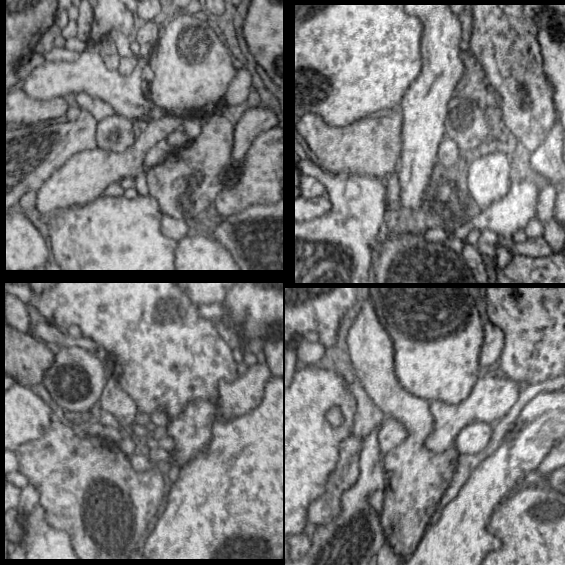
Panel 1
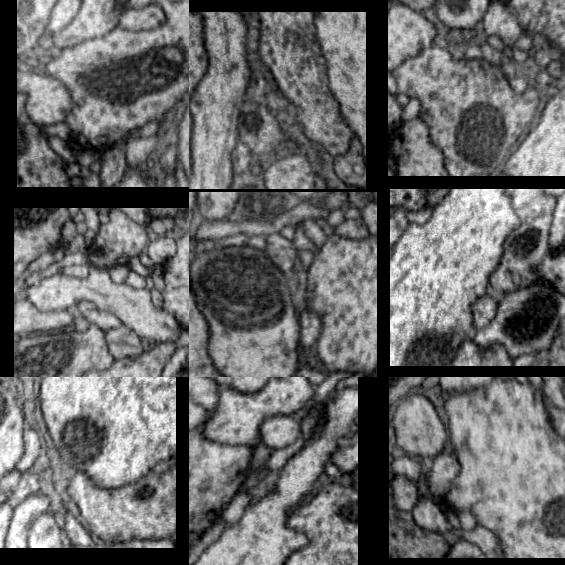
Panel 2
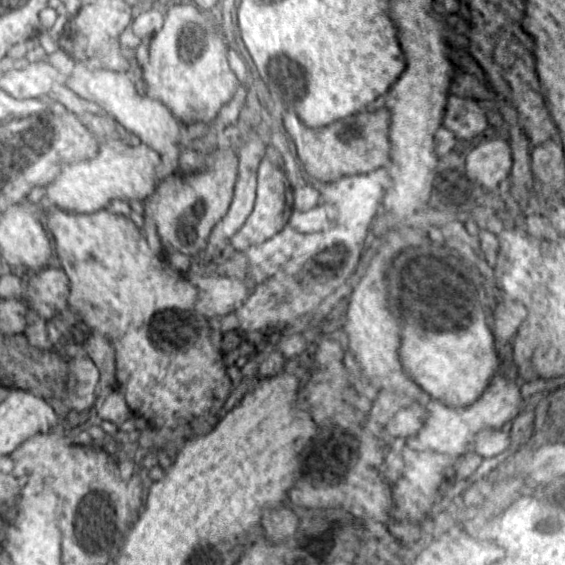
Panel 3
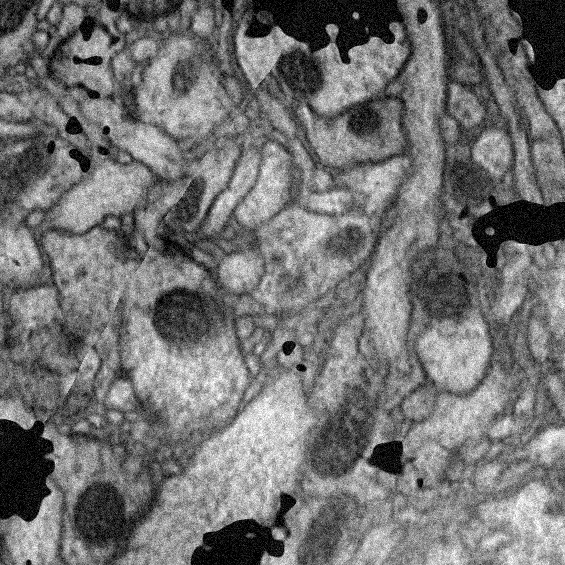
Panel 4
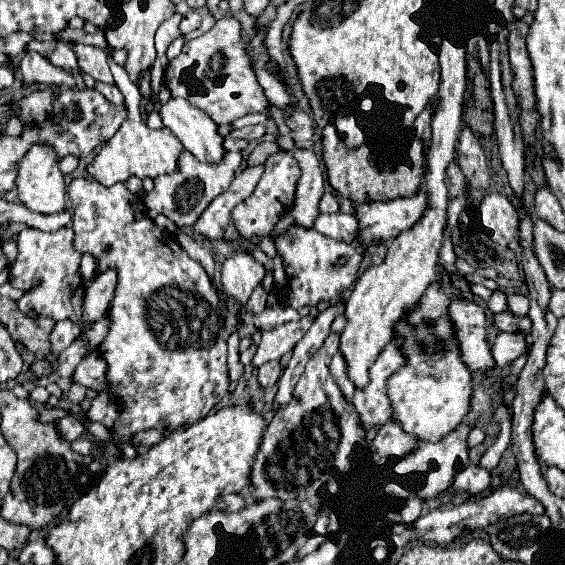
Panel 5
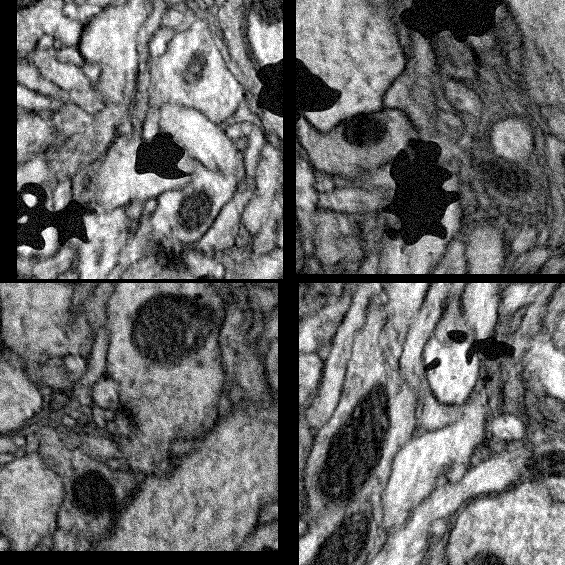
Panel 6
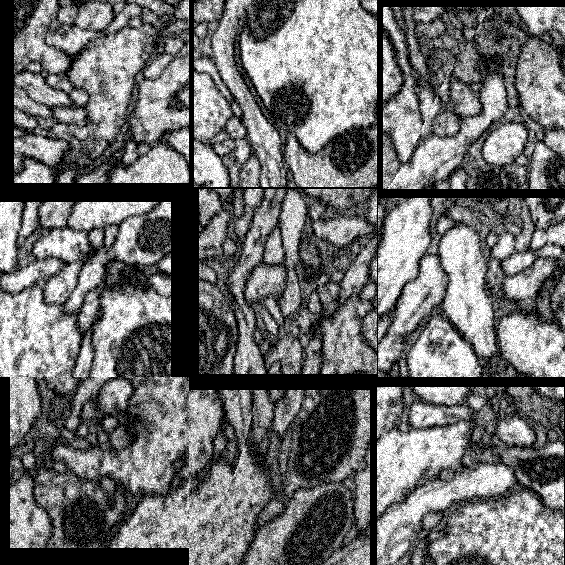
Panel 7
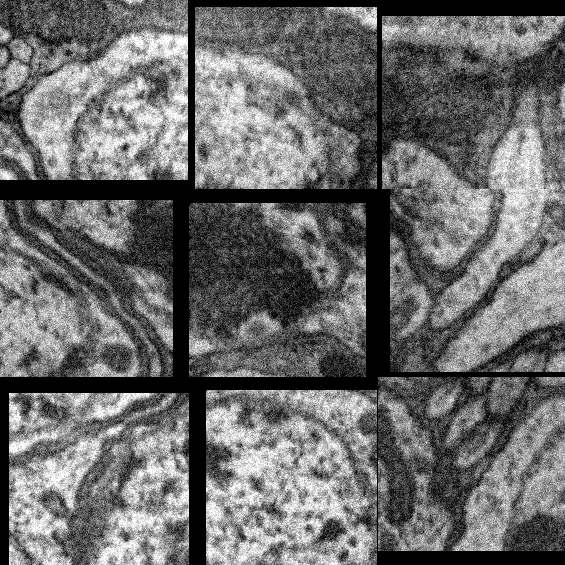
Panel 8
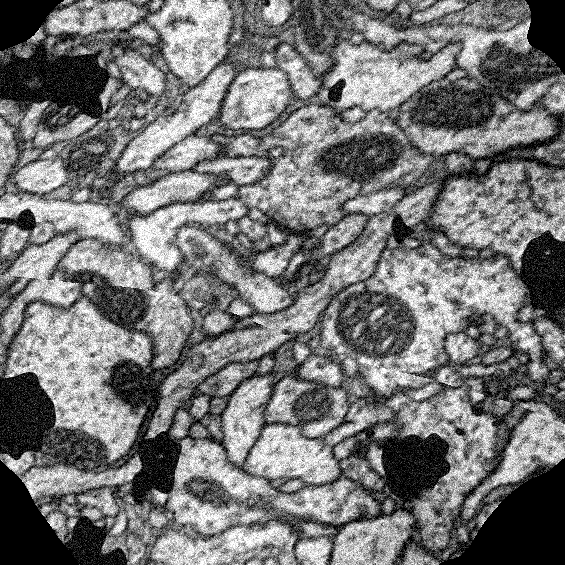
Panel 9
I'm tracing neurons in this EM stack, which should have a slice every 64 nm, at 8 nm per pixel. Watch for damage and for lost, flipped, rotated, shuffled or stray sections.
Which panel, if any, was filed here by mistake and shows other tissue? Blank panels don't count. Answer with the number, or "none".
8

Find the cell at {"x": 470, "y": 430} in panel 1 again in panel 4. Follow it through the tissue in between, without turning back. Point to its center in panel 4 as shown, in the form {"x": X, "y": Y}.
{"x": 507, "y": 425}

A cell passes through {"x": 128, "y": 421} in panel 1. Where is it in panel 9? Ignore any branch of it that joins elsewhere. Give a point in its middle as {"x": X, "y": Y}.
{"x": 459, "y": 347}

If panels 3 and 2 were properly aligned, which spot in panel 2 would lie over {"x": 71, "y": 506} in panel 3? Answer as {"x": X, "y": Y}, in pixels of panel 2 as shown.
{"x": 454, "y": 120}

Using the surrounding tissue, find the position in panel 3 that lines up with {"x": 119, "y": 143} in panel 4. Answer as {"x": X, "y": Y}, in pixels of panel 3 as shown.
{"x": 126, "y": 123}

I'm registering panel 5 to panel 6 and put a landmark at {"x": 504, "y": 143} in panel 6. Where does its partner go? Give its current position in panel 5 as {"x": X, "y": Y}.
{"x": 491, "y": 218}

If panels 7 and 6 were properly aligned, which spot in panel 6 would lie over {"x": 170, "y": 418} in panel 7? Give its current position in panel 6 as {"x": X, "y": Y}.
{"x": 158, "y": 413}

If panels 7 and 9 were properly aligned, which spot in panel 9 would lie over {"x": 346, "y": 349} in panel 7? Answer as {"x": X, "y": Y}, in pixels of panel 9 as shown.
{"x": 297, "y": 187}

